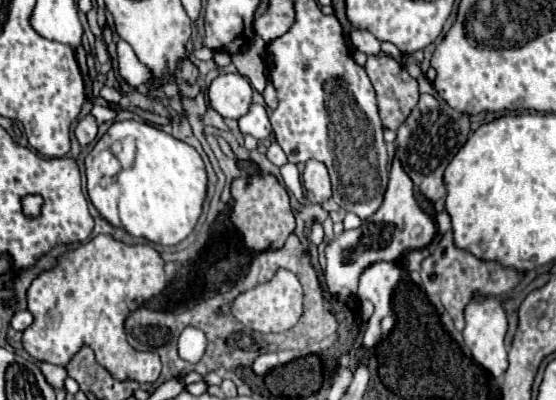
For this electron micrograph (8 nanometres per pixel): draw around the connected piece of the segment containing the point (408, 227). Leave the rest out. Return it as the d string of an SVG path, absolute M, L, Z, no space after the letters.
M398 159L392 163L390 183L384 193L382 207L368 219L362 221L358 229L342 231L332 241L326 243L326 285L334 297L348 297L356 295L360 275L378 261L396 261L406 249L422 249L426 247L436 235L434 221L418 207L414 199L414 187L410 177L402 171Z

